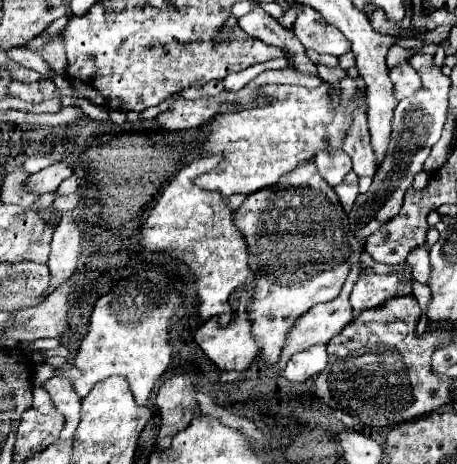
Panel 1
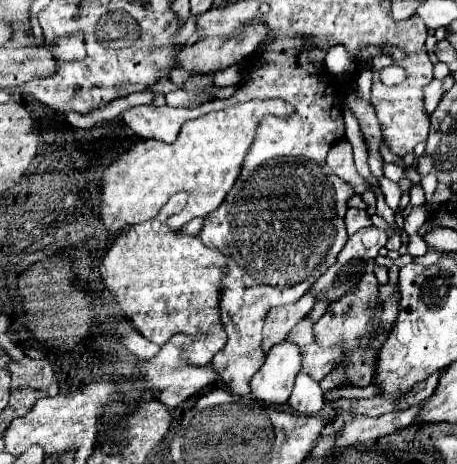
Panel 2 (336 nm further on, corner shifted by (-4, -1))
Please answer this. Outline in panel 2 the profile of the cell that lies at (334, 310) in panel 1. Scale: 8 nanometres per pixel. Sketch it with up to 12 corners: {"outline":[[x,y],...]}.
{"outline":[[288,339],[268,351],[250,381],[254,397],[286,403],[302,353]]}

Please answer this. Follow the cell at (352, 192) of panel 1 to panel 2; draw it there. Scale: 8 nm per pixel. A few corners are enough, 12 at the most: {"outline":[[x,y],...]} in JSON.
{"outline":[[348,209],[346,221],[348,235],[362,227],[372,225],[364,209]]}

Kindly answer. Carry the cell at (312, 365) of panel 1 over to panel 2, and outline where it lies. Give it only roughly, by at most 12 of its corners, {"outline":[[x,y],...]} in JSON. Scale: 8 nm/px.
{"outline":[[300,371],[290,407],[316,415],[324,407],[320,383]]}

